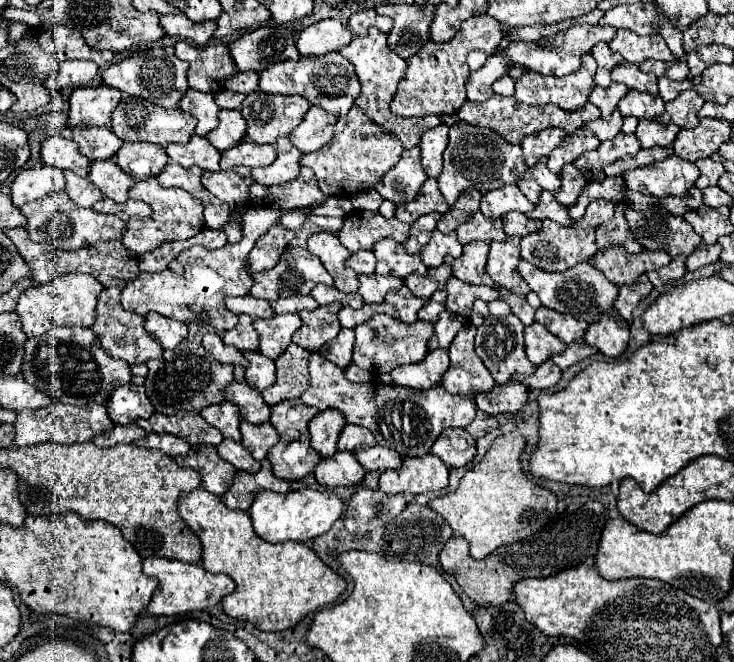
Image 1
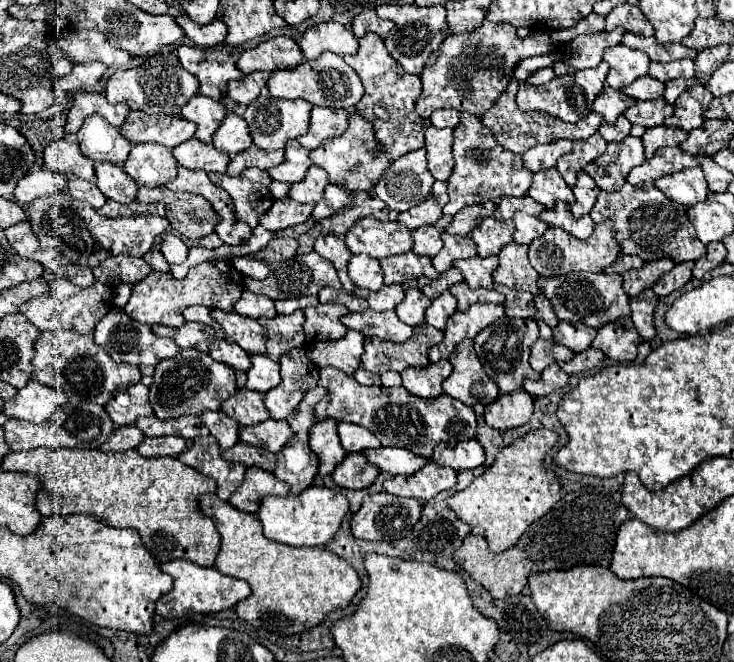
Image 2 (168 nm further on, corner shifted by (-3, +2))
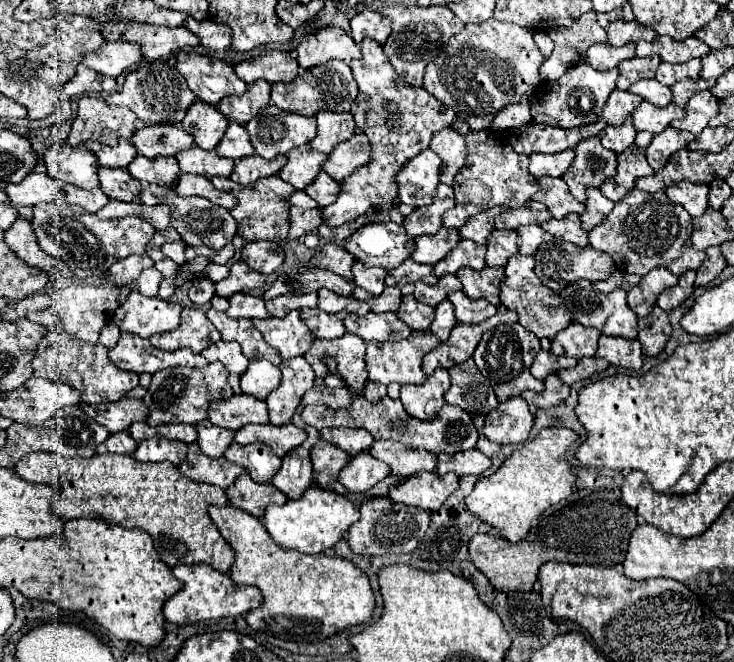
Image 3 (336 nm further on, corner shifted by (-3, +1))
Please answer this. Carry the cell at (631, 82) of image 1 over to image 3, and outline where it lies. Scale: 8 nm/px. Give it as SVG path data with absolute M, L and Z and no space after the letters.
M644 79L640 83L634 83L630 89L630 93L644 97L648 103L656 105L656 107L666 107L672 103L672 91L668 85L658 83L656 79Z

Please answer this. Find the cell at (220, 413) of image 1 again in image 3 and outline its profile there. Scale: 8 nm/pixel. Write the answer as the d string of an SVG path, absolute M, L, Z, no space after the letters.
M200 421L196 423L196 431L198 431L198 447L212 459L218 459L224 455L224 451L230 447L234 433L228 429L220 429L208 421Z

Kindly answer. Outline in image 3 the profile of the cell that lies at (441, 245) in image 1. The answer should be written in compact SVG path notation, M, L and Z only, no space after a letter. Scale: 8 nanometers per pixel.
M462 239L456 245L456 249L452 251L452 255L444 257L440 263L434 265L434 275L442 277L446 273L456 273L462 267L470 267L474 271L480 271L486 267L484 255L486 255L486 247L480 247L478 243L472 243L470 239Z

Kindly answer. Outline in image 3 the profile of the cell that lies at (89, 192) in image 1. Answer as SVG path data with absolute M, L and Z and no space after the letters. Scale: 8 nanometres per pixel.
M64 183L62 191L64 191L64 197L66 197L66 203L76 203L76 205L84 207L88 213L96 213L108 203L108 197L104 195L104 191L100 187L86 191L86 189Z

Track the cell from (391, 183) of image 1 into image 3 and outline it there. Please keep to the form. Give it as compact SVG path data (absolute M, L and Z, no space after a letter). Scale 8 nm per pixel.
M432 149L410 159L398 177L400 201L416 207L430 205L440 183L440 165L442 159Z

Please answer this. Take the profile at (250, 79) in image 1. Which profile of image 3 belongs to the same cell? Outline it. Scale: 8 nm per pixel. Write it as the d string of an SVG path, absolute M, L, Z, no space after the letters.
M260 79L248 85L248 91L244 95L232 95L232 97L228 95L228 99L222 99L216 105L216 109L230 121L246 125L268 103L270 103L270 83Z

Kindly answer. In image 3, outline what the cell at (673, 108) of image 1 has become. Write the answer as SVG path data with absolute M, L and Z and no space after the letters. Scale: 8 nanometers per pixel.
M700 91L688 101L684 121L676 121L672 127L700 135L714 115L718 115L718 99L710 91Z

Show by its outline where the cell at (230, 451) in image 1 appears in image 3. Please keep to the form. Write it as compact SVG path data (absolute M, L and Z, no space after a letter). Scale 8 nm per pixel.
M232 443L224 457L236 465L242 465L246 473L256 481L256 483L270 483L270 479L276 475L280 469L280 459L276 453L264 445L264 443L250 443L250 445L238 445Z

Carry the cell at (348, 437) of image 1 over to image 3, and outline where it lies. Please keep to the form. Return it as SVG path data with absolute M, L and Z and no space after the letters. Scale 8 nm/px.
M332 427L332 429L320 429L320 437L336 447L340 447L342 451L346 451L350 457L360 453L360 451L368 451L370 443L374 441L372 435L368 435L368 431L362 429L340 429L340 427Z

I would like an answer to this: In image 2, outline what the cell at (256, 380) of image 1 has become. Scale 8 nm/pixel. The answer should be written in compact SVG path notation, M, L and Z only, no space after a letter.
M250 354L252 368L246 372L248 382L246 386L256 392L268 392L270 388L280 384L280 364L270 360L264 354Z

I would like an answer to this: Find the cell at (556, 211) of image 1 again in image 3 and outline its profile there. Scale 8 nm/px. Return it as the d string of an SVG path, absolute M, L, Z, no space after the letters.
M568 215L568 219L550 219L548 223L542 225L542 229L552 233L554 237L570 241L570 243L574 243L578 247L588 245L588 233L582 231L578 215Z

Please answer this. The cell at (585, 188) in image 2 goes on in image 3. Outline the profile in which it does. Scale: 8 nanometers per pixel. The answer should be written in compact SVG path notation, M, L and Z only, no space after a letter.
M588 189L588 203L586 203L586 213L580 217L582 219L582 229L590 233L596 225L604 221L604 217L614 209L614 203L606 199L600 189Z

